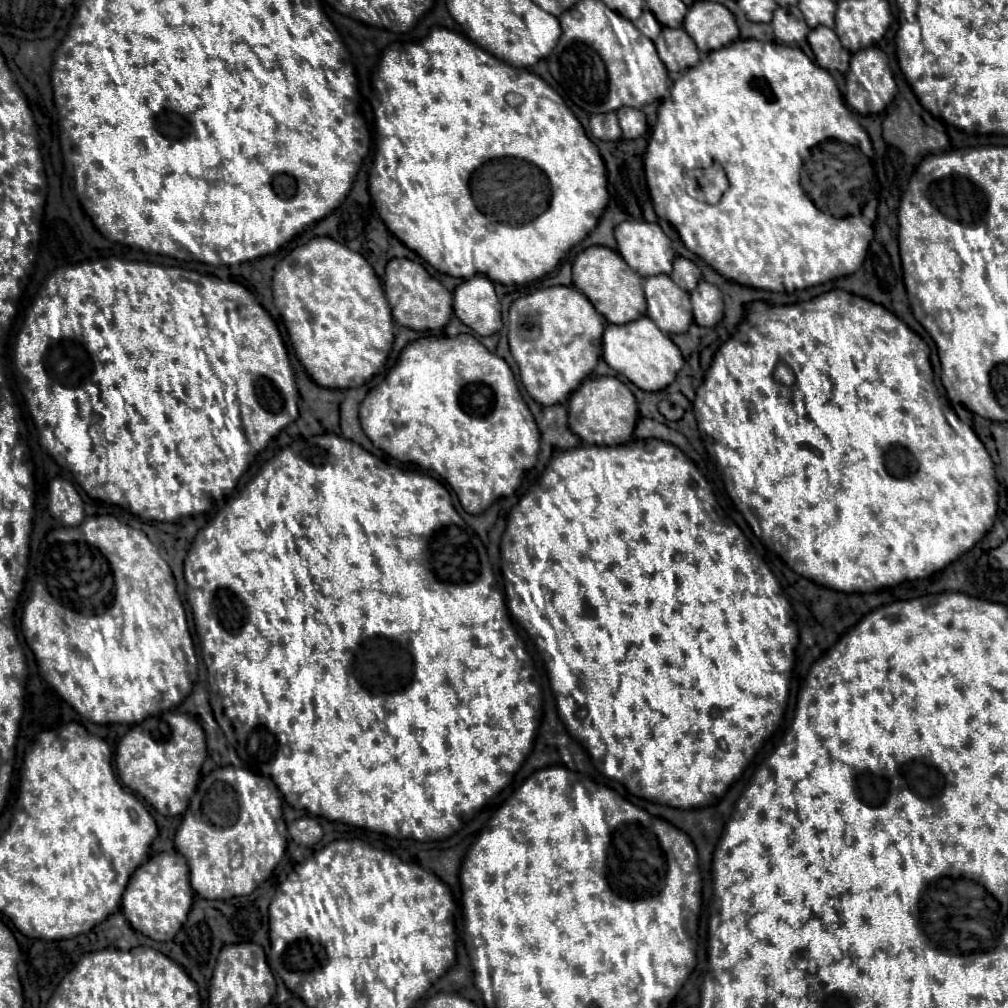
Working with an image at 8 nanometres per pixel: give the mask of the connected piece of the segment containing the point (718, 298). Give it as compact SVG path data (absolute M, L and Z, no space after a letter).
M700 281L698 287L690 293L694 307L694 321L702 327L714 327L722 319L722 293L716 285L708 281Z

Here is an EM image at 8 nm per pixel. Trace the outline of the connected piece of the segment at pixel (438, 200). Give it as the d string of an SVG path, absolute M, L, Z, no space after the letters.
M438 27L418 43L392 43L383 51L373 87L377 95L373 100L376 159L368 177L368 191L386 227L434 269L464 279L470 279L476 273L484 273L492 281L504 285L528 283L550 273L560 263L560 259L596 227L608 203L604 161L598 153L598 147L586 137L584 127L580 125L566 101L540 75L528 69L518 71L508 63L498 61L494 55L474 45L470 39Z

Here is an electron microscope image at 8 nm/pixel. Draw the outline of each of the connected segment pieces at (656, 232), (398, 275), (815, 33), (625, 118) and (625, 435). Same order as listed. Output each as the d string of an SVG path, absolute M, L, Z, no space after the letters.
M622 221L614 229L618 253L642 277L670 273L674 249L658 223Z
M392 259L386 265L384 291L392 307L392 317L408 329L416 329L416 331L444 329L446 323L450 321L450 315L452 315L450 291L446 291L446 287L438 279L432 279L432 275L416 261Z
M814 27L808 35L808 43L816 55L816 63L828 71L836 69L840 73L848 71L850 51L846 51L840 39L830 27Z
M622 107L616 111L620 129L622 129L622 139L636 139L646 133L646 115L640 109L632 107Z
M588 377L568 399L568 425L586 445L622 445L632 439L638 419L636 399L616 377Z

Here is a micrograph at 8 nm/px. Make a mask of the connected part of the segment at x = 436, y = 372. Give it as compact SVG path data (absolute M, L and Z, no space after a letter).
M466 333L456 337L430 335L410 341L386 379L368 391L360 405L360 423L374 447L402 463L416 463L446 479L470 515L478 515L496 499L512 495L524 471L536 465L540 449L540 431L508 363Z

